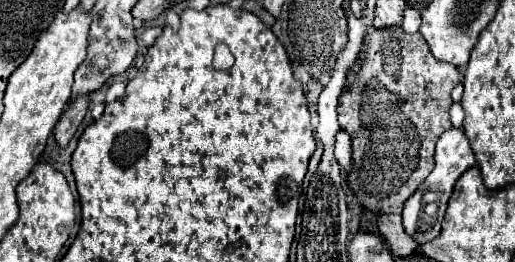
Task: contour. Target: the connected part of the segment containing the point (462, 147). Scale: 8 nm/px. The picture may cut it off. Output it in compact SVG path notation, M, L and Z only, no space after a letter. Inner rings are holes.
M448 129L446 133L442 133L442 137L436 143L436 157L434 157L434 169L432 173L426 177L426 181L414 191L414 195L408 197L408 201L404 203L402 209L402 225L404 231L414 237L414 241L418 245L424 245L426 241L432 241L438 233L440 233L440 225L446 213L446 205L450 199L450 193L456 185L456 181L460 179L460 175L464 171L468 171L470 167L476 165L472 147L464 135L462 129Z

